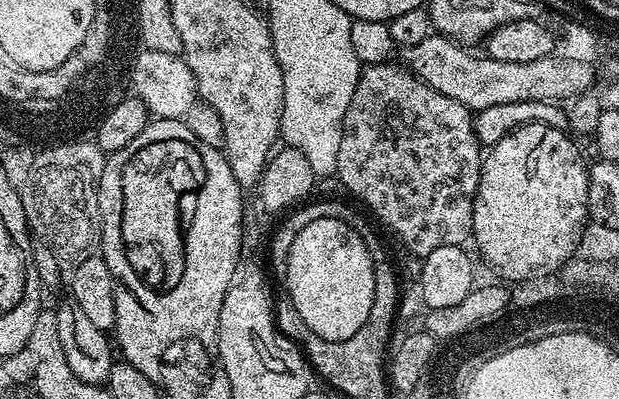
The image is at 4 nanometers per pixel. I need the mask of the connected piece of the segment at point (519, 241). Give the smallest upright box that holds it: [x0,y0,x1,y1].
[472,125,590,277]

